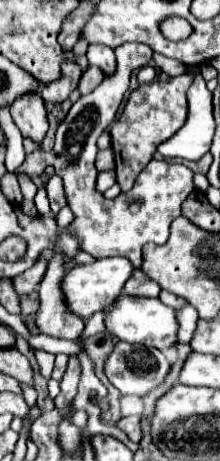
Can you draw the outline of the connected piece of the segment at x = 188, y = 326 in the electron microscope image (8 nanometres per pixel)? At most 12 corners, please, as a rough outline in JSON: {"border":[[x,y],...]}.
{"border":[[188,305],[176,311],[182,341],[192,339],[198,311]]}

